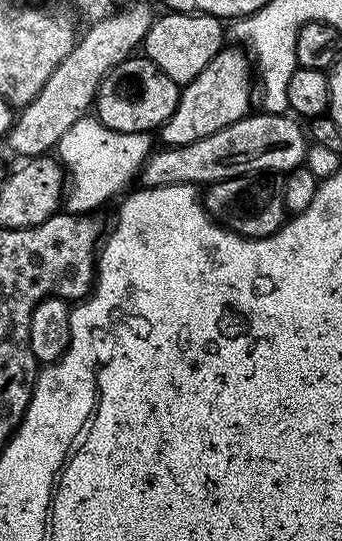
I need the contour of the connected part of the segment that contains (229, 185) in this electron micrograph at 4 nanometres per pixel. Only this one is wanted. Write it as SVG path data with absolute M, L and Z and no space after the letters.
M244 176L213 182L202 195L203 207L220 226L234 234L242 234L245 238L267 238L276 234L285 221L282 189L267 180L263 176Z

